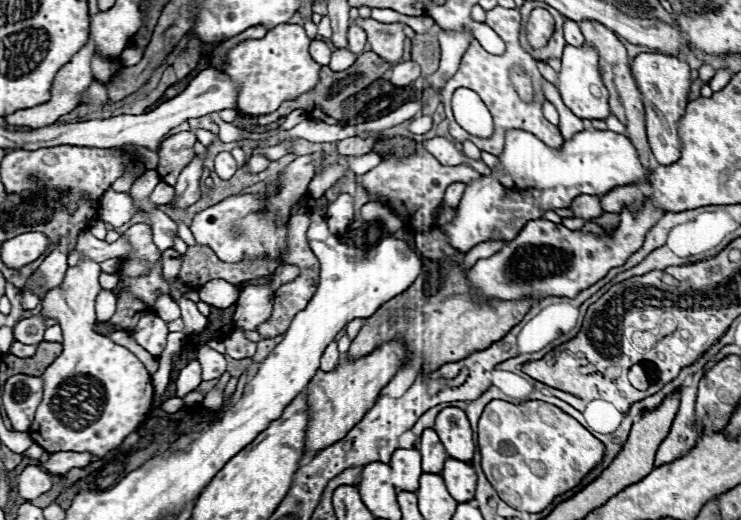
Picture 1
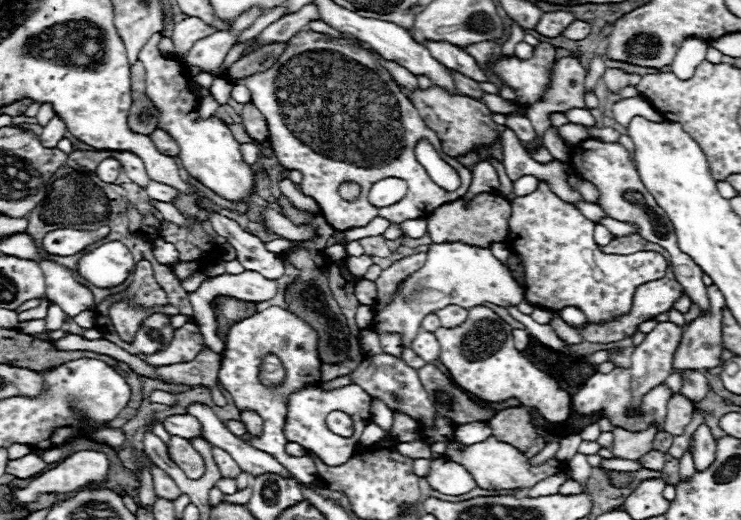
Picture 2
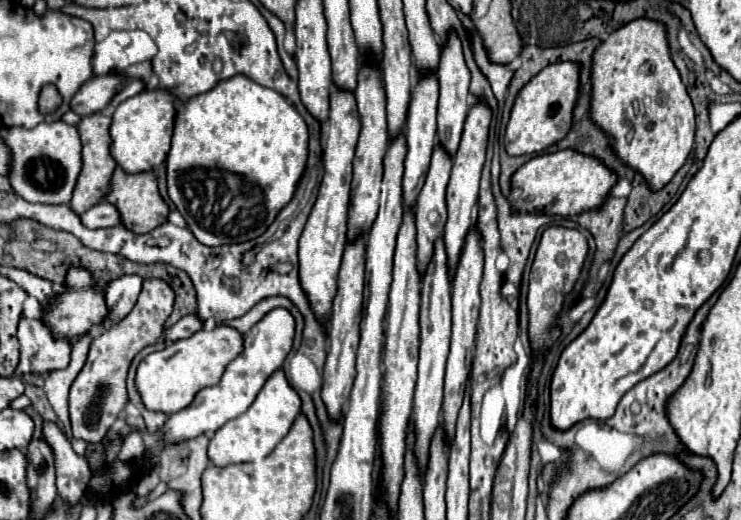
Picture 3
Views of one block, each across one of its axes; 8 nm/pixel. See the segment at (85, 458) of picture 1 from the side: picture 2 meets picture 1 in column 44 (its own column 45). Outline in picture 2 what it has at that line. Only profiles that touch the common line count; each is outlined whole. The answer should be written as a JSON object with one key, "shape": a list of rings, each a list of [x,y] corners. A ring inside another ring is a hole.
{"shape":[[[30,452],[18,460],[10,460],[6,466],[6,472],[16,478],[32,478],[32,476],[44,472],[46,468],[48,468],[48,464],[42,460],[42,456]]]}

